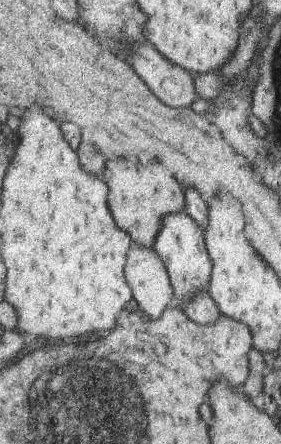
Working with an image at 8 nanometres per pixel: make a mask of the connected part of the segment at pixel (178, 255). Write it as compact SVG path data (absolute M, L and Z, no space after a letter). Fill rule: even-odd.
M180 211L166 215L155 239L154 248L169 271L176 295L176 305L184 305L202 290L208 290L213 274L213 260L207 248L204 229L188 213Z

